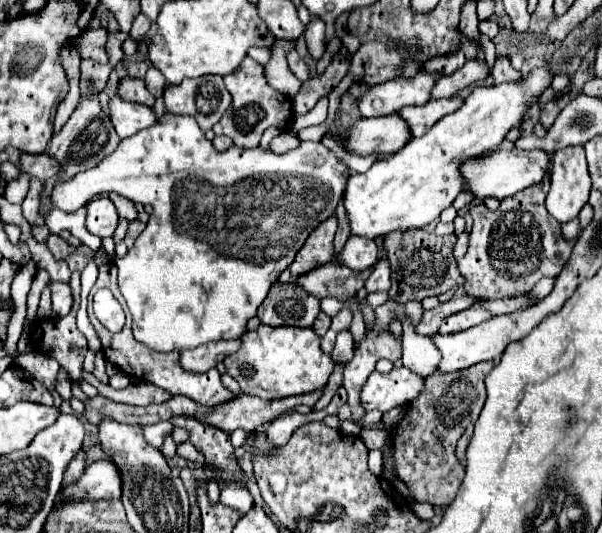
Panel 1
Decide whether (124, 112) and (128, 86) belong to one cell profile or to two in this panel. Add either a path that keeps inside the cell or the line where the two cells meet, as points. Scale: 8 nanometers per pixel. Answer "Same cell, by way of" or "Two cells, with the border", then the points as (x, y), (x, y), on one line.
Two cells, with the border (117, 96), (119, 96), (121, 99), (124, 99), (125, 101), (142, 103), (143, 105), (153, 108)

